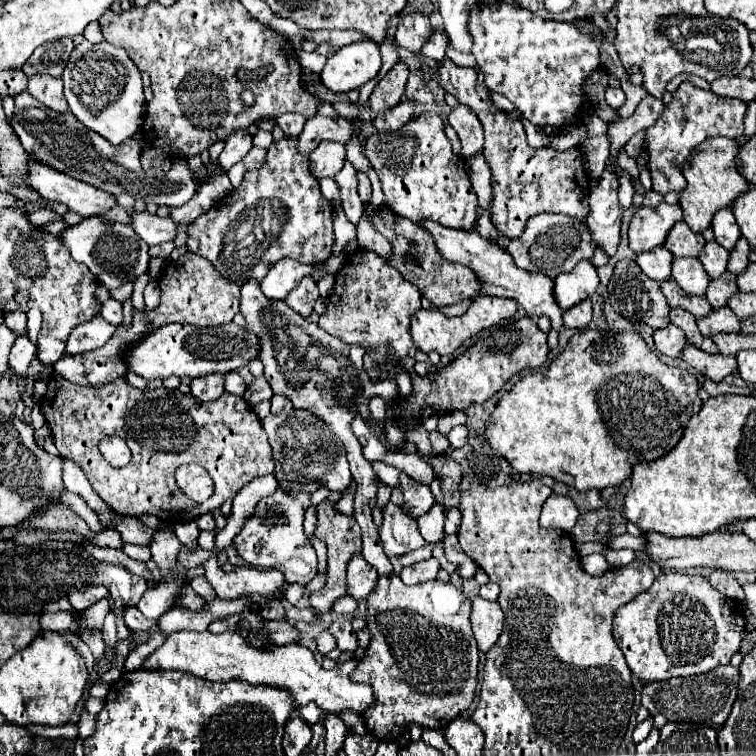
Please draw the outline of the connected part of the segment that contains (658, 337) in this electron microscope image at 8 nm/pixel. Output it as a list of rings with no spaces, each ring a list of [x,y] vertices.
[[[669,323],[663,329],[657,329],[653,333],[653,339],[655,339],[655,347],[659,349],[659,353],[667,357],[681,357],[681,351],[689,345],[683,331],[679,331],[679,327],[675,327],[673,323]]]

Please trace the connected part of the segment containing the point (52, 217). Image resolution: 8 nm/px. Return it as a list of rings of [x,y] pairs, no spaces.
[[[39,209],[27,215],[27,219],[31,219],[35,225],[47,225],[51,221],[63,221],[63,217],[51,209]]]

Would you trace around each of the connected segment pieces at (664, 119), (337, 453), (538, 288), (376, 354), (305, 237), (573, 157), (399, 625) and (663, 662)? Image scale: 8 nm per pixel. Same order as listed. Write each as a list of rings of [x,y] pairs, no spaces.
[[[681,83],[673,93],[673,101],[663,109],[661,117],[653,127],[647,129],[647,153],[649,153],[649,171],[653,179],[655,193],[669,193],[681,191],[685,187],[685,177],[681,167],[691,151],[705,141],[707,137],[737,137],[743,133],[743,117],[747,105],[739,99],[723,99],[711,91],[699,89],[691,83]]]
[[[293,411],[291,415],[283,415],[283,413],[281,415],[269,415],[261,423],[263,423],[263,429],[269,437],[271,447],[273,447],[275,477],[279,479],[279,487],[297,495],[301,491],[313,493],[321,485],[331,489],[331,491],[343,491],[351,485],[353,477],[351,477],[351,471],[349,471],[349,463],[347,463],[347,451],[345,451],[343,443],[339,443],[331,433],[325,433],[325,423],[321,419],[317,419],[309,411]]]
[[[425,223],[427,233],[433,235],[439,253],[453,263],[467,265],[475,271],[477,279],[481,281],[481,287],[487,295],[493,297],[507,297],[515,299],[529,317],[541,317],[547,315],[551,319],[551,325],[555,331],[563,327],[563,311],[555,307],[555,297],[553,297],[553,281],[547,275],[531,275],[519,267],[513,265],[513,259],[507,251],[503,251],[497,243],[491,243],[483,239],[477,231],[451,231],[447,227],[439,227],[439,223]]]
[[[357,249],[347,255],[345,265],[337,273],[325,313],[319,317],[319,327],[349,345],[365,347],[365,369],[371,381],[379,381],[381,369],[377,367],[377,361],[385,361],[385,357],[415,357],[417,347],[409,333],[409,319],[419,309],[421,293],[415,285],[405,281],[397,269],[387,265],[383,257],[365,249]]]
[[[297,139],[273,141],[267,149],[267,163],[261,169],[251,169],[245,173],[243,183],[215,203],[207,213],[195,219],[195,227],[189,231],[187,247],[189,251],[209,259],[215,269],[231,283],[247,283],[247,279],[263,279],[267,271],[279,259],[295,259],[299,263],[311,265],[321,263],[333,253],[335,233],[333,233],[333,205],[323,199],[319,181],[309,171],[309,159],[297,151]]]
[[[449,59],[439,65],[437,71],[439,85],[457,97],[461,105],[467,105],[481,121],[485,129],[485,161],[493,173],[493,203],[491,221],[499,233],[507,239],[517,239],[523,235],[527,219],[539,213],[563,213],[575,219],[585,219],[589,215],[589,175],[585,171],[583,151],[571,147],[567,151],[555,151],[551,147],[533,149],[527,145],[525,129],[521,121],[511,121],[507,111],[501,111],[489,97],[485,85],[477,83],[477,71],[471,67],[457,67]]]
[[[387,575],[387,577],[379,577],[375,589],[371,591],[371,595],[367,597],[367,627],[371,631],[371,643],[365,649],[363,659],[357,663],[355,671],[351,673],[351,681],[357,683],[367,683],[373,687],[375,695],[377,695],[377,705],[373,709],[369,709],[367,717],[365,717],[365,725],[367,731],[377,737],[379,741],[399,741],[399,737],[405,733],[405,727],[415,723],[419,727],[425,729],[445,729],[449,721],[453,721],[455,717],[459,717],[463,711],[469,709],[469,705],[473,703],[475,697],[475,689],[477,689],[477,665],[479,665],[479,649],[477,649],[477,641],[473,637],[471,631],[471,621],[469,621],[469,613],[471,613],[471,601],[463,595],[463,591],[459,587],[455,587],[453,583],[441,583],[441,581],[427,581],[421,585],[413,585],[407,587],[397,575]]]
[[[679,571],[661,573],[655,583],[643,593],[637,595],[631,603],[619,607],[613,619],[613,635],[623,651],[629,669],[641,681],[665,681],[671,677],[689,677],[697,673],[711,671],[711,667],[727,665],[731,655],[741,645],[741,633],[745,629],[745,613],[739,601],[723,597],[715,591],[709,581],[701,575],[685,575]]]

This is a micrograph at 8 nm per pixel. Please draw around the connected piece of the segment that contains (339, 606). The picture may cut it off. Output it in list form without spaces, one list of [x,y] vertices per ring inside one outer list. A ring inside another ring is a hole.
[[[345,595],[343,599],[337,599],[335,607],[331,607],[331,611],[335,611],[337,615],[353,615],[357,609],[357,601],[353,601],[349,595]]]

